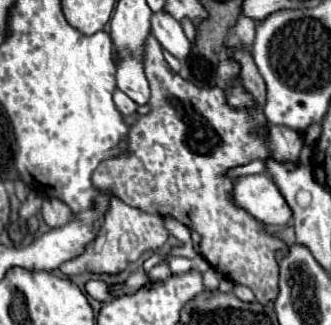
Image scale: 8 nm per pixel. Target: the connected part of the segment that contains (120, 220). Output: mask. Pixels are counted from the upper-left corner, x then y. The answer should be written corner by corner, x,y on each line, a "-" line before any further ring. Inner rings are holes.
103,190
103,194
109,196
109,208
103,216
103,224
97,230
95,240
87,244
87,252
83,252
83,256
75,256
75,260
67,260
67,264
59,266
59,270
67,276
85,272
115,276
123,272
131,262
137,262
145,252
159,250
169,238
169,232
163,226
163,218
159,214
147,214
139,208
123,204
123,200
119,200
109,190

